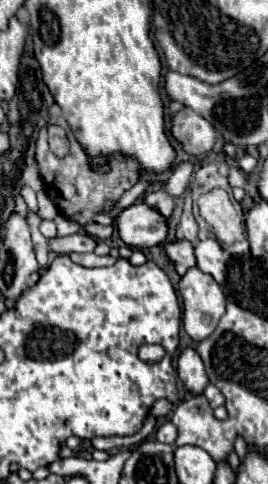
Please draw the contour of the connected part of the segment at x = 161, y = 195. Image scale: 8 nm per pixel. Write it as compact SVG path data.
M155 190L155 192L145 194L143 202L145 202L147 206L155 208L163 218L169 218L169 216L171 216L171 212L173 212L173 208L175 208L173 198L171 198L165 190Z

